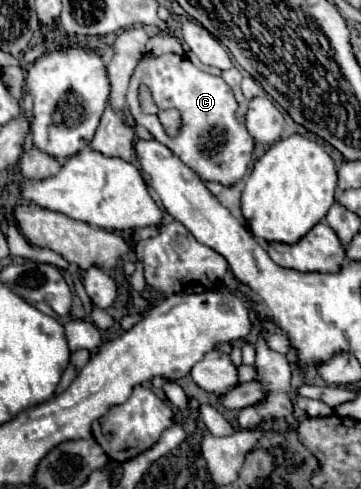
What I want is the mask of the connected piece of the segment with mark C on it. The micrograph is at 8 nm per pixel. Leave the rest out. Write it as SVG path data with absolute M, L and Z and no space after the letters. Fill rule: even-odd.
M144 55L136 65L130 89L128 89L128 109L136 123L144 125L152 137L164 143L174 155L182 159L202 181L216 181L224 187L234 187L248 175L254 155L254 137L244 127L246 123L236 117L238 101L232 87L222 79L210 73L200 71L182 55ZM146 85L152 91L152 97L158 109L178 109L182 117L182 129L176 135L168 135L156 115L144 115L138 107L138 87Z

